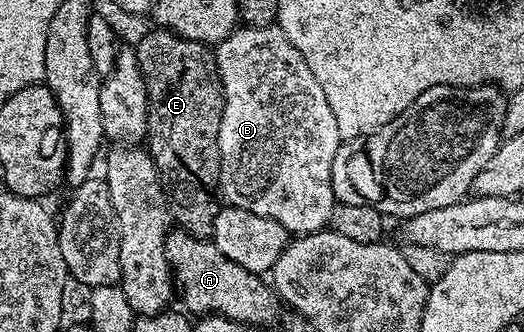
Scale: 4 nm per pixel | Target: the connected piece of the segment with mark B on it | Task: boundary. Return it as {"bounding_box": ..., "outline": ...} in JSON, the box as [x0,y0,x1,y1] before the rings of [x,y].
{"bounding_box":[214,25,344,236],"outline":[[[245,25],[235,29],[227,39],[217,44],[214,56],[218,62],[218,72],[222,78],[222,92],[224,93],[224,113],[220,121],[220,137],[218,148],[220,149],[220,195],[229,206],[248,209],[248,213],[256,213],[260,217],[268,217],[280,225],[288,233],[295,233],[297,236],[309,235],[313,232],[323,230],[329,224],[332,217],[332,209],[335,205],[335,197],[332,187],[332,163],[336,157],[338,148],[344,140],[340,129],[336,125],[336,117],[332,114],[332,105],[328,105],[328,97],[324,97],[324,89],[320,89],[320,81],[316,81],[316,73],[308,69],[308,61],[288,41],[288,37],[282,28],[275,25],[272,27],[248,27]]]}

